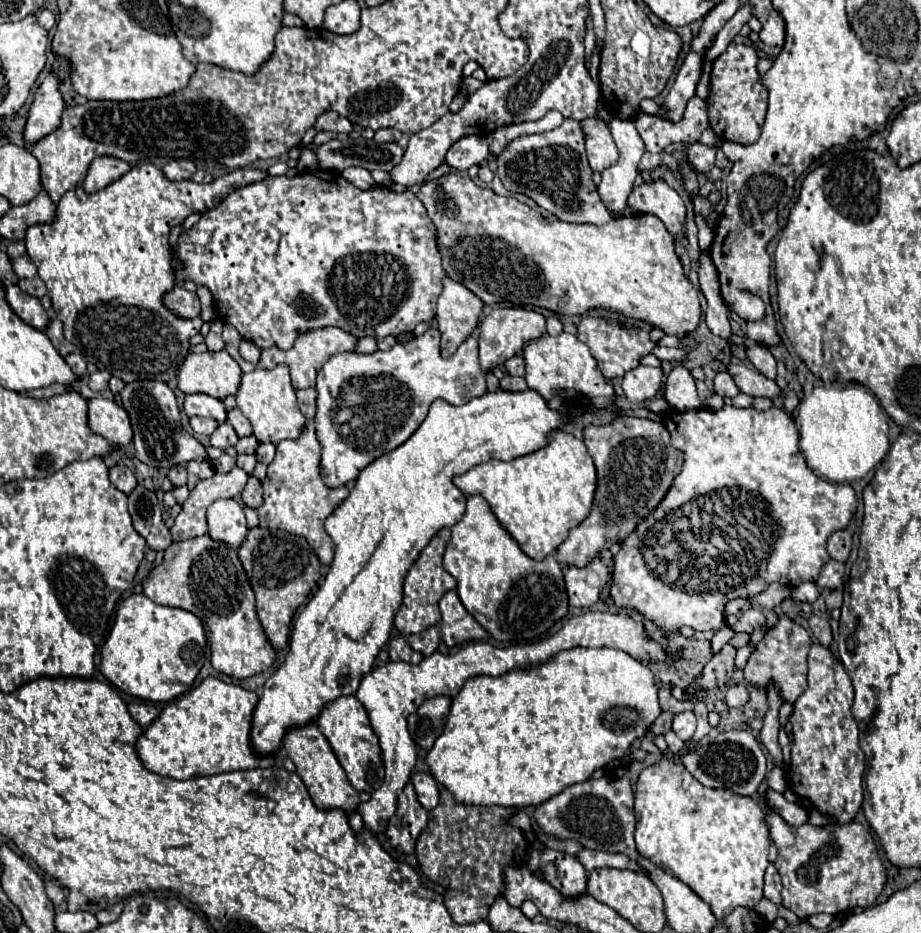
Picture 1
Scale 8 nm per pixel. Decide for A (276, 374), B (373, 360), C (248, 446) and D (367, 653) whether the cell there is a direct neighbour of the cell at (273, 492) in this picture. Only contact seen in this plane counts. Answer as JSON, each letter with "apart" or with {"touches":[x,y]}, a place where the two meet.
{"A":{"touches":[295,438]},"B":{"touches":[320,469]},"C":"apart","D":{"touches":[326,530]}}

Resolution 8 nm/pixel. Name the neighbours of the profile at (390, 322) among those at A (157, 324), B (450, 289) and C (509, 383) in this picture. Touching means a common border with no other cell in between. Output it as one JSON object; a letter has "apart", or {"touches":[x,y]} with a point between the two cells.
{"A":{"touches":[232,192]},"B":{"touches":[438,297]},"C":"apart"}

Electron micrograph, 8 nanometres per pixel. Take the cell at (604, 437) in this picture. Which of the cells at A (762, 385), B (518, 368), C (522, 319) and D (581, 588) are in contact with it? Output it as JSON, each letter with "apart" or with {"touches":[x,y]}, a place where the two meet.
{"A":"apart","B":"apart","C":"apart","D":{"touches":[581,567]}}

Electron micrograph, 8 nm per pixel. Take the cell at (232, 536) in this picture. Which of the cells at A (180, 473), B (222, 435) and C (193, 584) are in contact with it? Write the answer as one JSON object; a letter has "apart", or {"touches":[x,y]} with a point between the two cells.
{"A":"apart","B":"apart","C":{"touches":[222,542]}}

